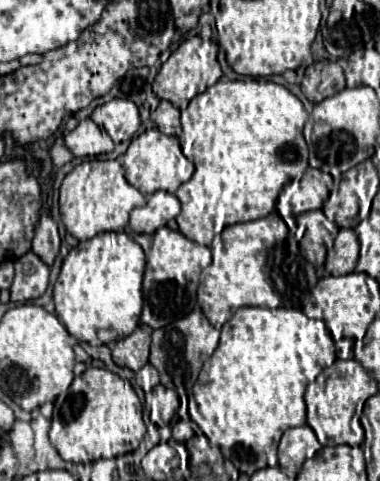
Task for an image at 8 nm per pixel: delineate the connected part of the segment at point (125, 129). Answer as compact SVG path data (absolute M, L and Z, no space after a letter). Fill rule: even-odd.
M112 99L98 106L91 119L112 137L114 143L120 143L126 137L132 137L140 127L138 107L130 99Z

